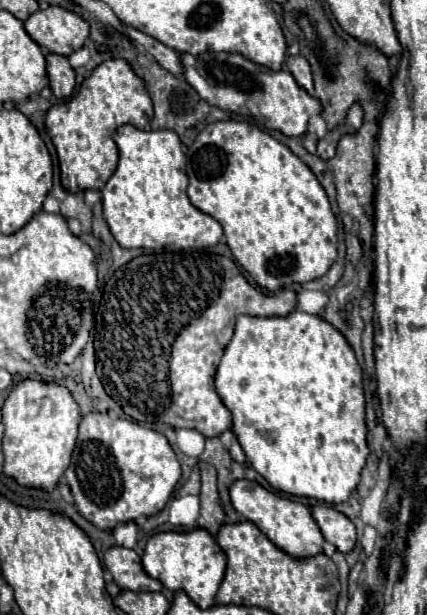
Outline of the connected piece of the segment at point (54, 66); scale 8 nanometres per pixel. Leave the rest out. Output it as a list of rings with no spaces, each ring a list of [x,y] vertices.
[[[48,54],[46,64],[48,64],[48,78],[50,78],[52,94],[56,98],[70,98],[76,82],[74,82],[74,70],[68,58],[62,54]]]

